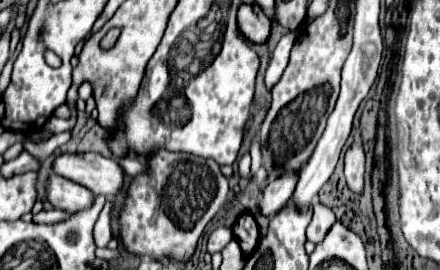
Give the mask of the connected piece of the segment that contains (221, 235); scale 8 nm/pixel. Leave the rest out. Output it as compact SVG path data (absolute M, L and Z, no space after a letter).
M217 227L217 229L209 235L207 251L209 251L209 253L217 253L217 251L221 251L231 239L233 239L233 231L231 231L229 227Z

